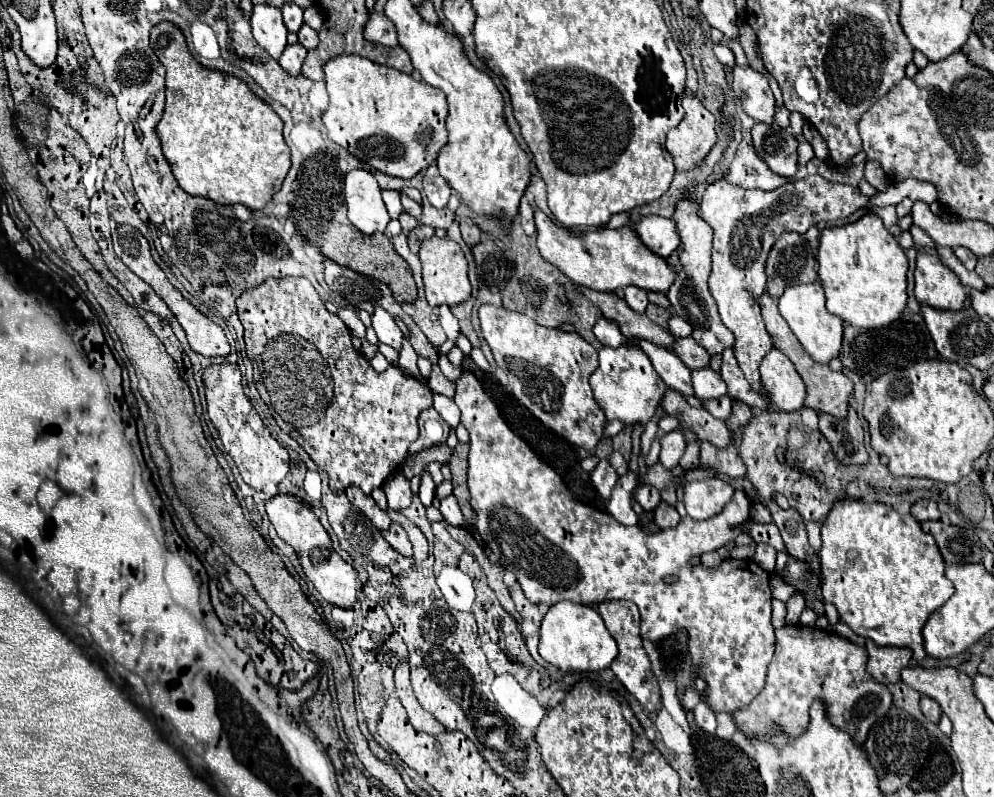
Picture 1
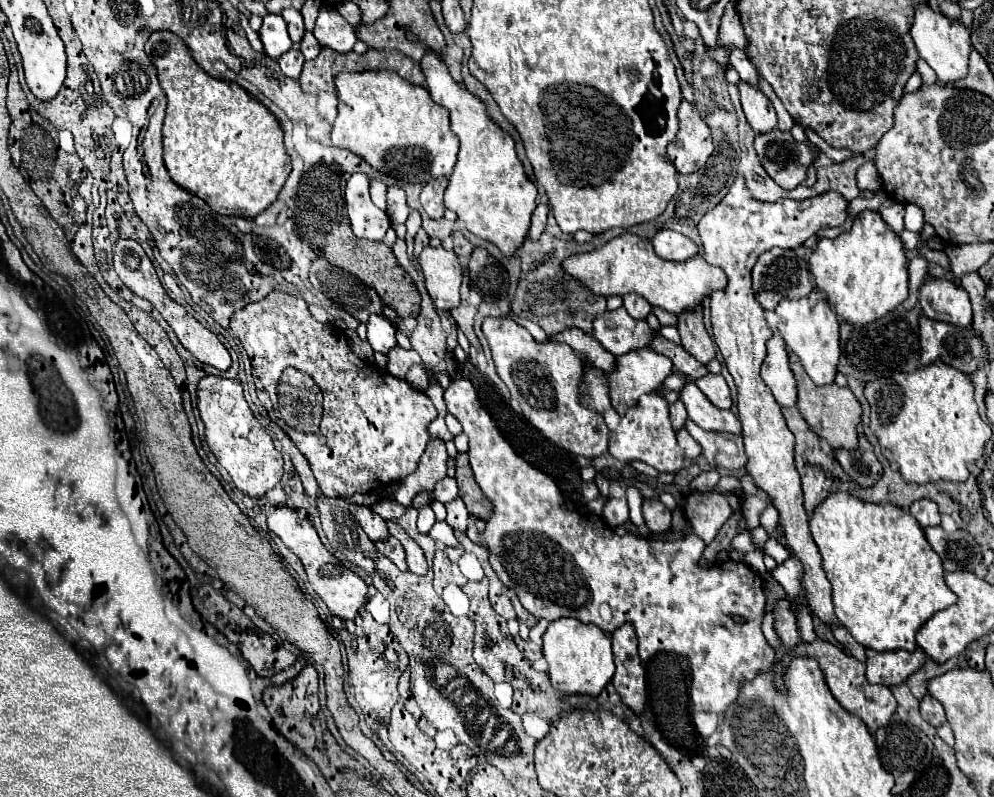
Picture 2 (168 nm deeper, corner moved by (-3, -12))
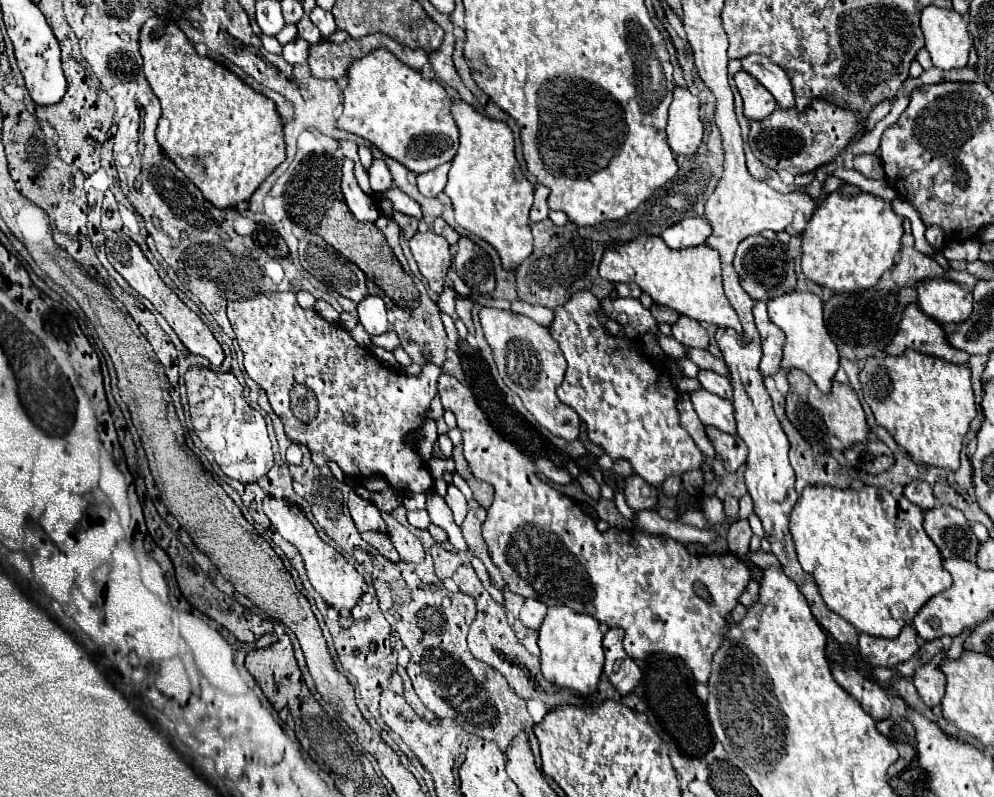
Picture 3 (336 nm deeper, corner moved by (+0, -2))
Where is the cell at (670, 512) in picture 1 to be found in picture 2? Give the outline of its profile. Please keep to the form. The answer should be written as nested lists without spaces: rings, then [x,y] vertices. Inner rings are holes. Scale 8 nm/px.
[[[643,499],[643,519],[653,533],[663,533],[671,527],[671,511],[657,499]]]

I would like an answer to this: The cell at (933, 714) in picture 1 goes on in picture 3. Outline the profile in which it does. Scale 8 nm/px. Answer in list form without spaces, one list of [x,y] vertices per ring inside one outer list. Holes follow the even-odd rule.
[[[946,651],[936,655],[934,663],[930,663],[930,667],[922,667],[922,671],[918,671],[918,675],[914,675],[912,679],[918,695],[928,707],[940,705],[942,699],[942,675],[938,675],[938,665],[944,661],[944,657]]]

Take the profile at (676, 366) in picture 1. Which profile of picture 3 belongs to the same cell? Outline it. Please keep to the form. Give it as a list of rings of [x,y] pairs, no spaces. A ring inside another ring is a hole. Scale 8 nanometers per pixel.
[[[702,389],[692,391],[690,399],[694,405],[694,411],[698,413],[698,417],[704,425],[714,425],[732,435],[736,433],[732,401],[718,399],[718,395],[710,395],[708,391],[702,391]]]

